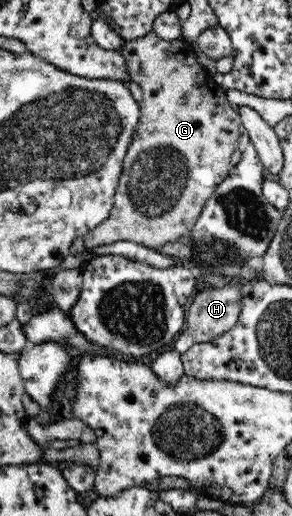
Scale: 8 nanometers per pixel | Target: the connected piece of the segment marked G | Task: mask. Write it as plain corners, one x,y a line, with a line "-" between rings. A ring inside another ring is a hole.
152,31
143,37
130,40
124,38
121,46
121,55
124,57
126,63
129,81
136,82
143,90
143,99
139,102
139,121
137,129
133,133
132,140
125,152
124,164
122,164
122,172
119,176
119,183
114,195
110,214
104,222
101,222
94,230
90,230
90,232
84,236
83,244
86,248
92,249
124,240
146,246
146,248
160,253
162,246
174,244
174,242
178,242
180,238
185,238
190,234
194,224
196,224
196,221
202,214
202,208
204,208
206,202
212,198
216,187
226,178
229,170
233,169
233,167
230,166
230,157
236,152
243,124
241,123
241,116
230,107
225,90
199,65
199,62
195,58
194,46
191,42
188,42
186,38
166,41
155,36

